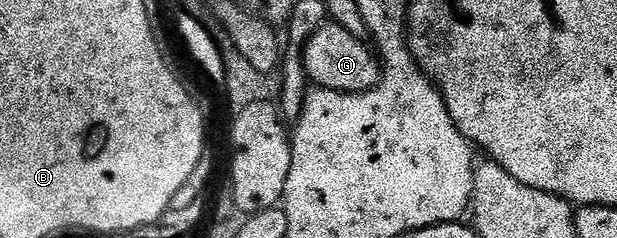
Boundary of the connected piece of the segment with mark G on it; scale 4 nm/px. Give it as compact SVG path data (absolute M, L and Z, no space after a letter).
M327 22L306 42L303 53L305 61L305 75L318 88L329 88L333 92L366 92L371 90L383 75L382 62L375 55L374 49L362 37L347 34L343 26Z

